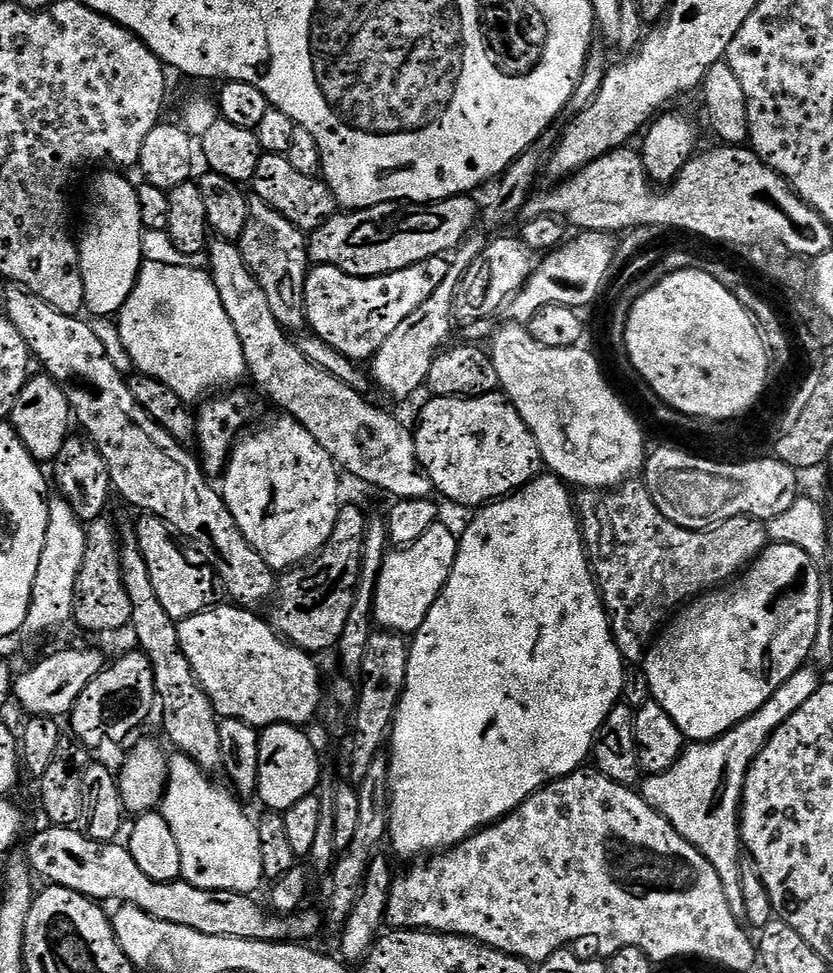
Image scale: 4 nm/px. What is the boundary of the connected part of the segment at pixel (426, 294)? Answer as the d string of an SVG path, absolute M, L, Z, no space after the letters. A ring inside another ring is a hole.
M435 256L385 276L351 276L334 266L315 265L308 273L304 291L307 327L338 354L357 362L371 361L390 333L442 286L448 265L444 256Z

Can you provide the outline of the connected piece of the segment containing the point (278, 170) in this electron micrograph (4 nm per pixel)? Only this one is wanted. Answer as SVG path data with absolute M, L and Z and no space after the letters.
M265 152L258 158L258 170L254 170L254 178L250 182L251 191L266 206L278 210L282 218L294 222L305 232L311 234L324 225L334 215L337 215L338 205L330 186L320 176L302 174L290 166L287 155L279 156Z

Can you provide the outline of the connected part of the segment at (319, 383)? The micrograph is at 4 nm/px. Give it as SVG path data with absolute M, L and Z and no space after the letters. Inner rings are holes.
M219 238L211 241L207 249L207 271L210 273L214 286L218 286L218 298L222 298L222 306L226 306L226 314L230 314L230 322L234 322L234 330L238 330L238 342L242 342L242 354L246 358L248 376L253 380L274 403L281 409L281 413L287 414L318 441L318 446L330 454L330 458L345 473L357 476L384 492L389 492L396 500L406 498L429 499L434 492L432 480L423 474L417 462L417 450L415 435L404 432L404 428L388 412L383 412L376 404L368 404L365 394L359 388L346 386L334 374L328 374L310 360L306 354L294 343L293 337L280 325L278 318L274 318L274 310L270 310L270 301L266 298L266 290L258 284L254 274L248 269L239 247L231 240Z

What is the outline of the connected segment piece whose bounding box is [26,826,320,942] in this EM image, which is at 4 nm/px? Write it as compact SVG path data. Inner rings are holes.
M44 826L44 829L28 844L26 863L37 877L40 876L49 885L66 890L74 890L78 894L87 896L90 900L105 902L116 900L120 904L133 904L146 914L158 918L162 922L170 922L174 926L190 926L190 930L198 930L198 934L218 934L230 938L250 938L251 940L279 940L283 938L288 942L300 942L304 936L312 936L320 928L320 916L316 912L299 914L273 914L267 907L252 901L251 895L243 892L215 892L189 884L181 878L170 882L154 882L145 872L138 867L138 862L128 853L127 847L120 842L98 842L84 835L83 831L76 828L58 828Z

